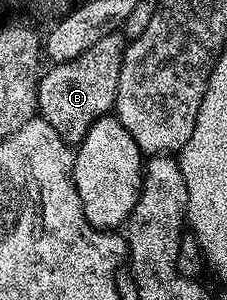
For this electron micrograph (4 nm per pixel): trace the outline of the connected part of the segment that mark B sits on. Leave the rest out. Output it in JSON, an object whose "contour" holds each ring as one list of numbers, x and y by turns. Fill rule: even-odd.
{"contour":[[122,31,105,34,101,42,89,46,85,54,73,58,64,64,51,64,39,78,38,115,66,144,77,146,85,138,89,126,114,109,117,94,117,78,121,78,121,62,128,41]]}

